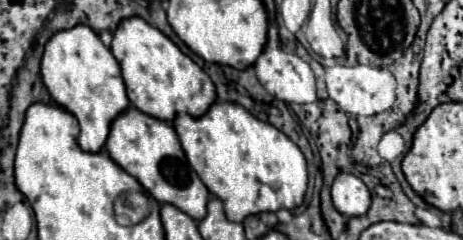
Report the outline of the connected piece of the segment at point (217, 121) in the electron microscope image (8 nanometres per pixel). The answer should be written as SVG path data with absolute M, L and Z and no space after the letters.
M215 101L201 117L179 113L173 119L173 127L179 135L189 165L197 171L205 187L223 201L225 215L231 221L241 223L247 215L255 215L261 211L277 211L281 207L293 209L303 203L305 189L307 189L307 163L301 149L285 133L281 133L279 129L275 129L265 121L259 121L239 103Z

